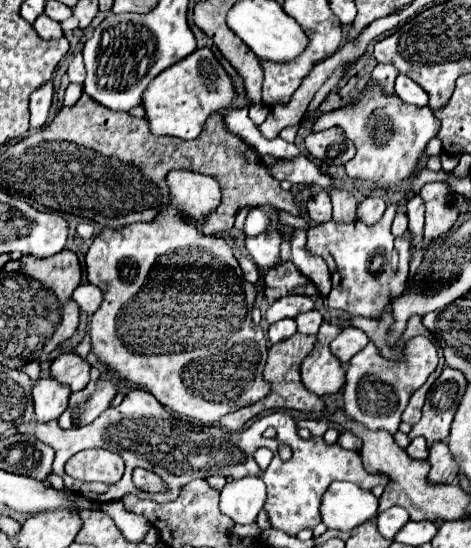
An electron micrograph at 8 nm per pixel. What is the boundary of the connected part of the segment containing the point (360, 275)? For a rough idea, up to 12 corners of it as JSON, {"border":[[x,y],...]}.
{"border":[[382,220],[308,230],[308,252],[332,272],[330,308],[380,320],[406,292],[408,266],[392,272]]}

